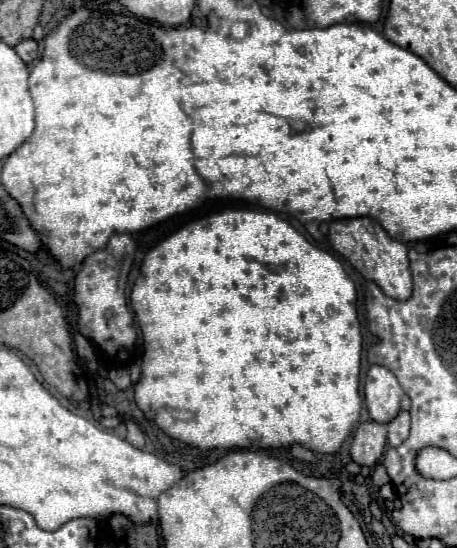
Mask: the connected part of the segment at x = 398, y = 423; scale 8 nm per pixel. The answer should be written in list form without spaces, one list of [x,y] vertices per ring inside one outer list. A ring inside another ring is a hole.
[[[400,412],[392,422],[388,422],[388,446],[400,446],[410,434],[410,414]]]

